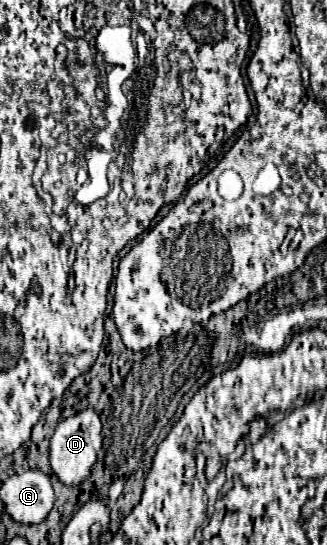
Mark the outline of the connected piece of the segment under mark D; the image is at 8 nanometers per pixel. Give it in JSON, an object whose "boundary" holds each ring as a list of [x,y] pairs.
{"boundary":[[[84,409],[74,417],[58,423],[54,435],[50,437],[50,465],[56,477],[64,485],[78,485],[90,477],[92,465],[96,463],[96,451],[102,447],[102,423],[94,409]]]}

